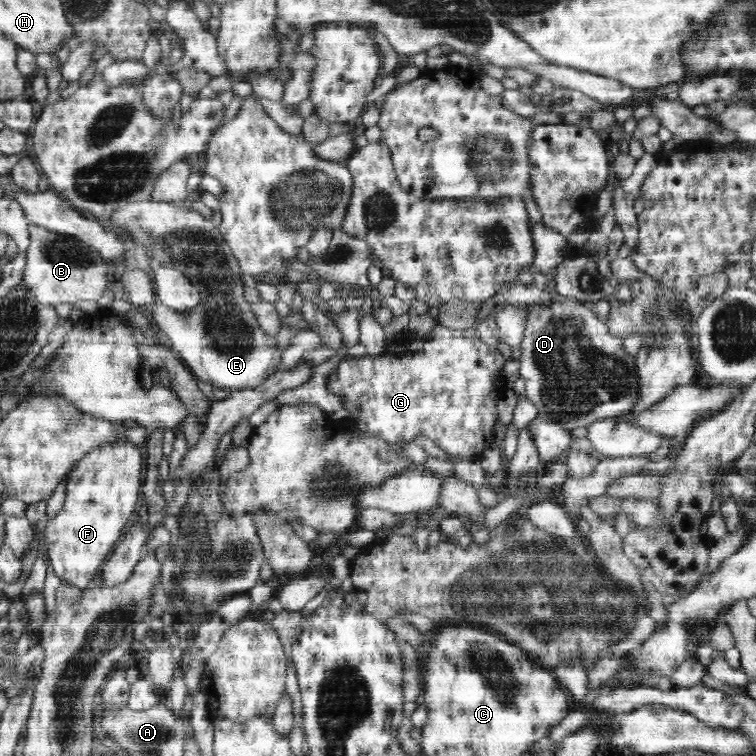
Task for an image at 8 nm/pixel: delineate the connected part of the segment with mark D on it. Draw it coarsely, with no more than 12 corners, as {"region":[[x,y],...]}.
{"region":[[528,304],[519,374],[566,429],[628,413],[636,362],[588,308]]}

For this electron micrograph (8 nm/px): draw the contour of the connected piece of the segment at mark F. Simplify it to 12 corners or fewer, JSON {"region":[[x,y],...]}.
{"region":[[130,441],[90,450],[49,519],[56,576],[84,587],[125,535],[142,488]]}

